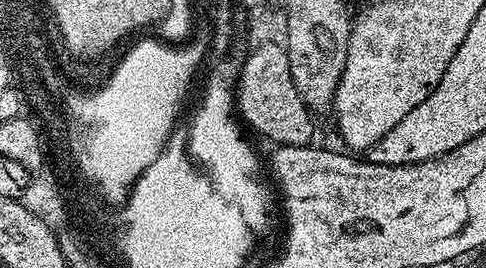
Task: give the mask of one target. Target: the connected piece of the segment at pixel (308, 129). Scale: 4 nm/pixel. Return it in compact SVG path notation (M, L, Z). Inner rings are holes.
M263 42L258 45L254 51L254 59L247 64L247 70L244 72L242 101L243 111L247 113L248 120L251 120L247 128L255 124L256 129L262 128L263 132L270 133L276 142L283 140L299 143L316 135L315 124L311 121L313 112L294 85L287 50L282 43Z

